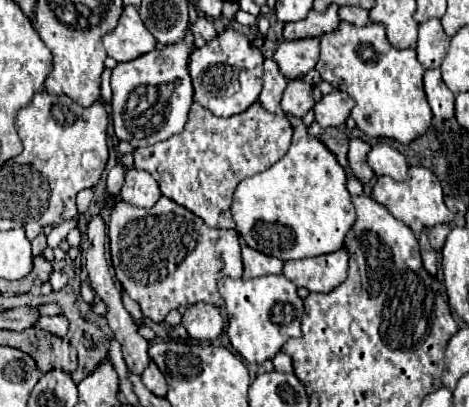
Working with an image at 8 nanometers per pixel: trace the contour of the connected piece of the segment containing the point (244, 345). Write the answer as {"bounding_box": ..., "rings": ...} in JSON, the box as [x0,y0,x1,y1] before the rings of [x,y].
{"bounding_box":[218,274,302,364],"rings":[[[284,274],[260,276],[250,280],[222,278],[218,282],[218,290],[226,302],[224,310],[228,314],[230,344],[250,364],[262,364],[264,360],[272,360],[288,338],[302,336],[302,300],[296,294],[296,286],[286,280]]]}

